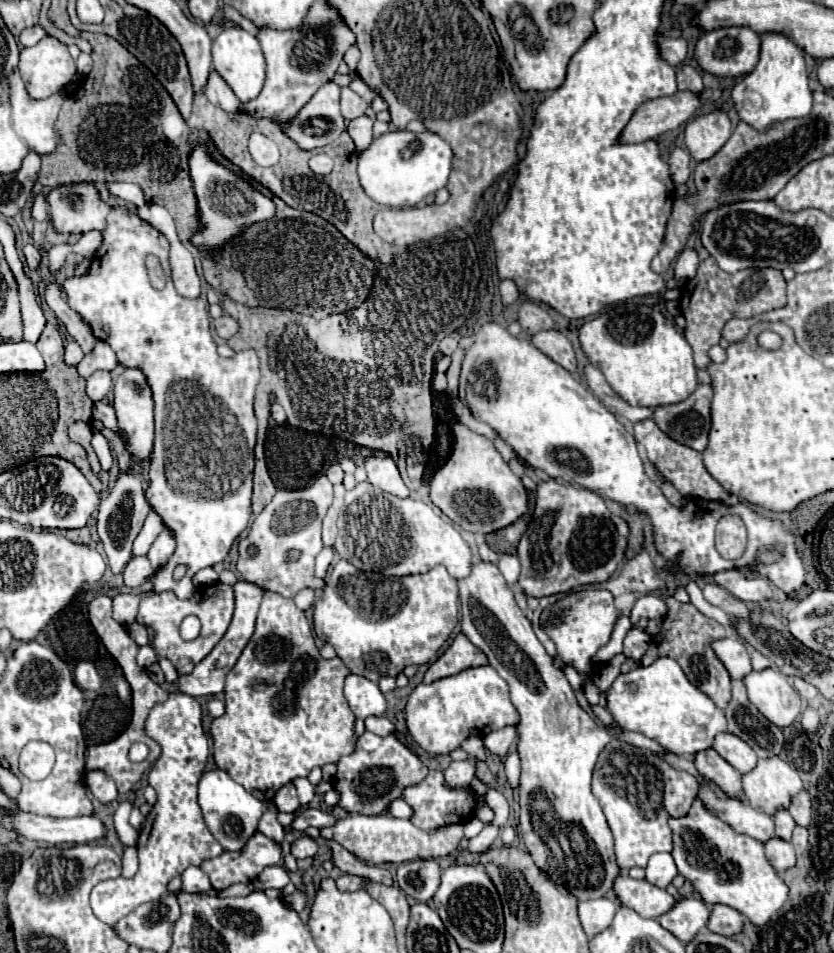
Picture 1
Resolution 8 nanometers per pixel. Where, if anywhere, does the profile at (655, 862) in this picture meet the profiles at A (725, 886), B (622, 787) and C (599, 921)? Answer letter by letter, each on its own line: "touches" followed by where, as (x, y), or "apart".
A: touches (674, 862)
B: touches (656, 853)
C: apart

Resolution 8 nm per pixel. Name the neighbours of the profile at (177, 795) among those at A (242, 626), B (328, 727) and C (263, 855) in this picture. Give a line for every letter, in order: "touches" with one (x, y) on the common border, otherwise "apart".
A: touches (185, 693)
B: touches (210, 743)
C: touches (212, 857)

